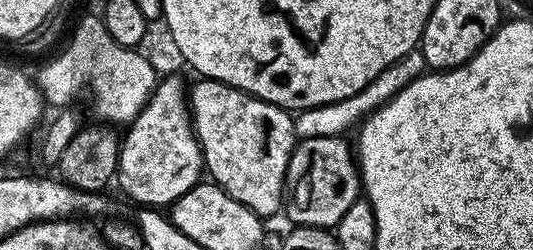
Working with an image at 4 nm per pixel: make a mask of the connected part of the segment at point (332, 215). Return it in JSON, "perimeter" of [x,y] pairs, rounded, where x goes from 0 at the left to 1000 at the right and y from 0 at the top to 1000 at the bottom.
{"perimeter":[[[647,544],[565,556],[540,652],[540,816],[533,856],[546,904],[576,900],[625,920],[660,812],[675,796],[683,724],[672,688],[666,600]]]}

